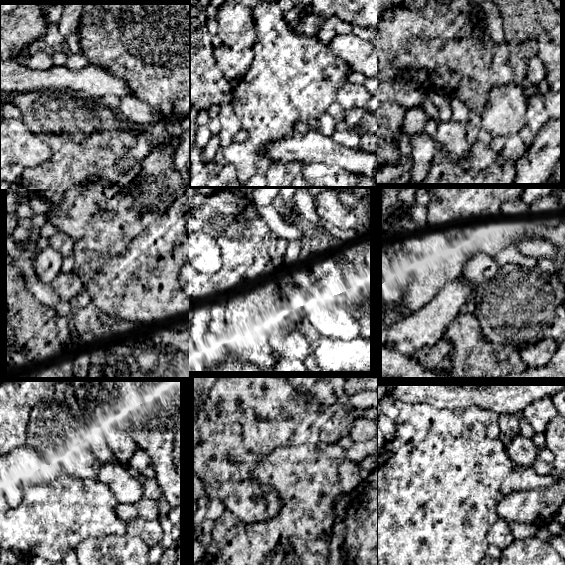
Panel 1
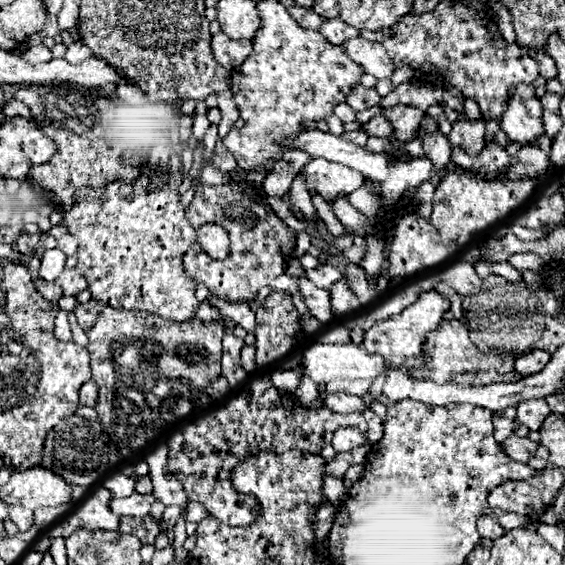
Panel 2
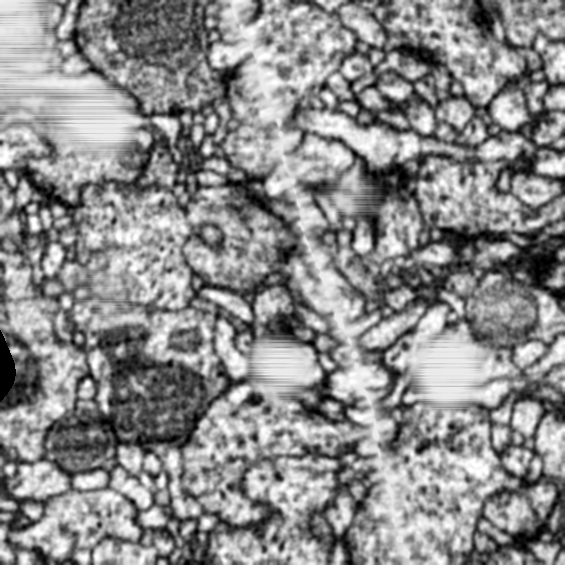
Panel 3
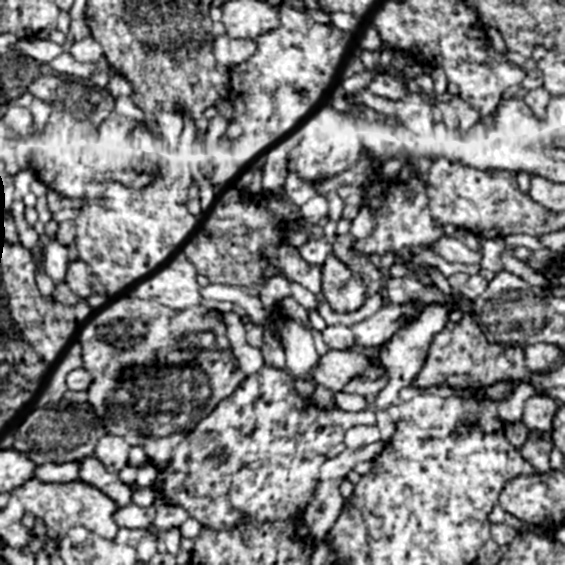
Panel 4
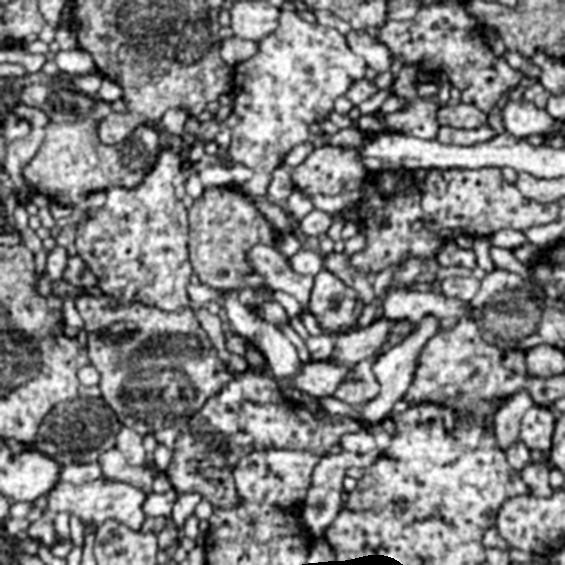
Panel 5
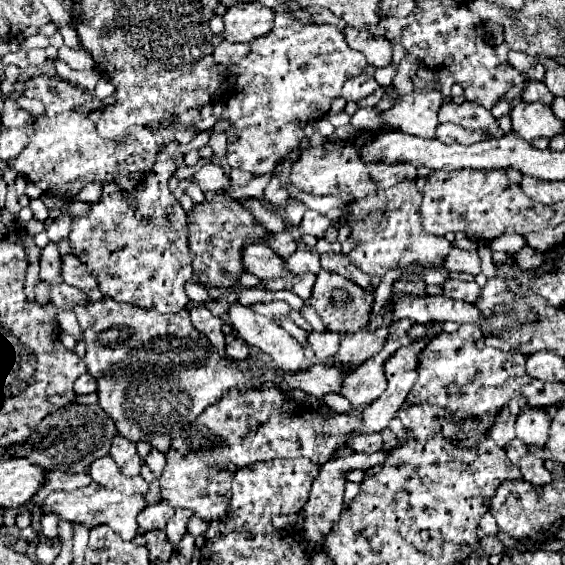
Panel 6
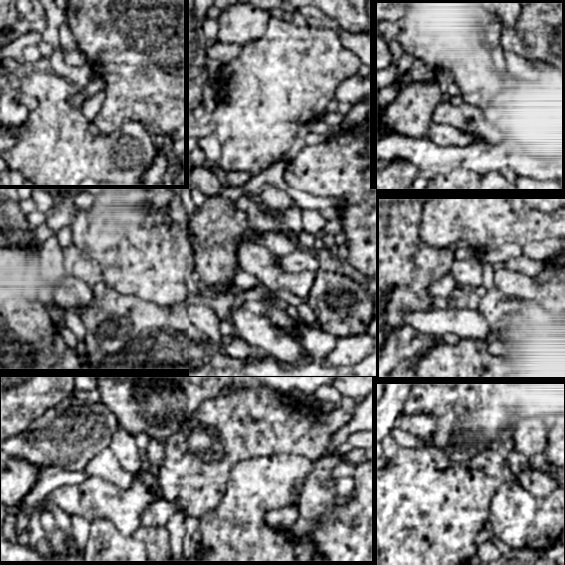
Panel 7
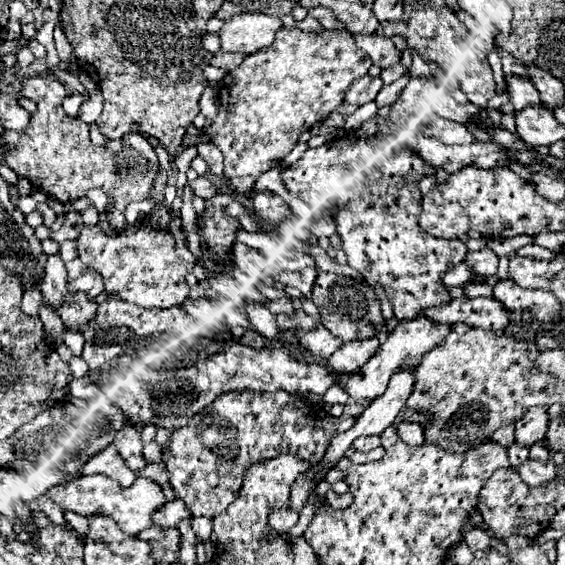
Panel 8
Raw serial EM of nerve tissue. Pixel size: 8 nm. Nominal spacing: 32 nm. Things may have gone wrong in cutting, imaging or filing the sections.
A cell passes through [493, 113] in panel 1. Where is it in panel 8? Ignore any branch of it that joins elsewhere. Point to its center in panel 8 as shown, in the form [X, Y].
[537, 126]

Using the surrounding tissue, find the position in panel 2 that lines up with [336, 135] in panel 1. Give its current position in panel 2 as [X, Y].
[341, 135]

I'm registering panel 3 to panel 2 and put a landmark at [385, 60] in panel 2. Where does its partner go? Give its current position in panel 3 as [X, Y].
[375, 28]

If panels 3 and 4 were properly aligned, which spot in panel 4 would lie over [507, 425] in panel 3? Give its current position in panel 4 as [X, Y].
[520, 419]

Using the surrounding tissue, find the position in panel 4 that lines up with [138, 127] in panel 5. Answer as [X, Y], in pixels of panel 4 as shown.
[136, 130]

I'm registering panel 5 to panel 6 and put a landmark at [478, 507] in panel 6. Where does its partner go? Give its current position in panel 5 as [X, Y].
[483, 520]

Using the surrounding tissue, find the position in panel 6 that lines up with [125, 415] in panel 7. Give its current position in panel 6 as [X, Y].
[125, 419]

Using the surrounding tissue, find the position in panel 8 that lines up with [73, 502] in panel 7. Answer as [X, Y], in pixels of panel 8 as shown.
[71, 502]

